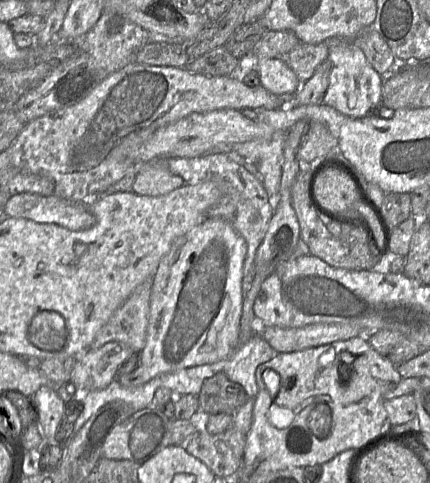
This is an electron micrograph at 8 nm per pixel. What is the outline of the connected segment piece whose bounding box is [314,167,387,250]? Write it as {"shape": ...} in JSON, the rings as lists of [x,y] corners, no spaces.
{"shape":[[[334,167],[322,170],[316,176],[314,193],[318,202],[329,212],[366,226],[382,248],[387,250],[387,242],[374,210],[361,189],[345,172]]]}

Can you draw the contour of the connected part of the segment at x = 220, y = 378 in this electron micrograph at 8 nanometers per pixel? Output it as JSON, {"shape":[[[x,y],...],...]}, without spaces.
{"shape":[[[218,372],[203,382],[198,395],[202,414],[231,414],[242,407],[249,396],[239,383],[224,372]]]}

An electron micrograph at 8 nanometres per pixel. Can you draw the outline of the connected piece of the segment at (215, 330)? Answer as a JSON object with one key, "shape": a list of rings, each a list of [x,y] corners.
{"shape":[[[207,217],[173,242],[152,279],[149,321],[145,346],[140,352],[139,366],[128,375],[118,376],[124,387],[139,387],[161,374],[225,359],[239,347],[246,252],[247,243],[244,237],[236,231],[230,221],[220,217]]]}

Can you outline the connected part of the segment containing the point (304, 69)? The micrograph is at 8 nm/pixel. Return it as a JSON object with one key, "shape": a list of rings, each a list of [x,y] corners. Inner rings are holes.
{"shape":[[[301,42],[282,60],[295,72],[300,82],[310,79],[316,69],[329,57],[328,43],[308,44]]]}

